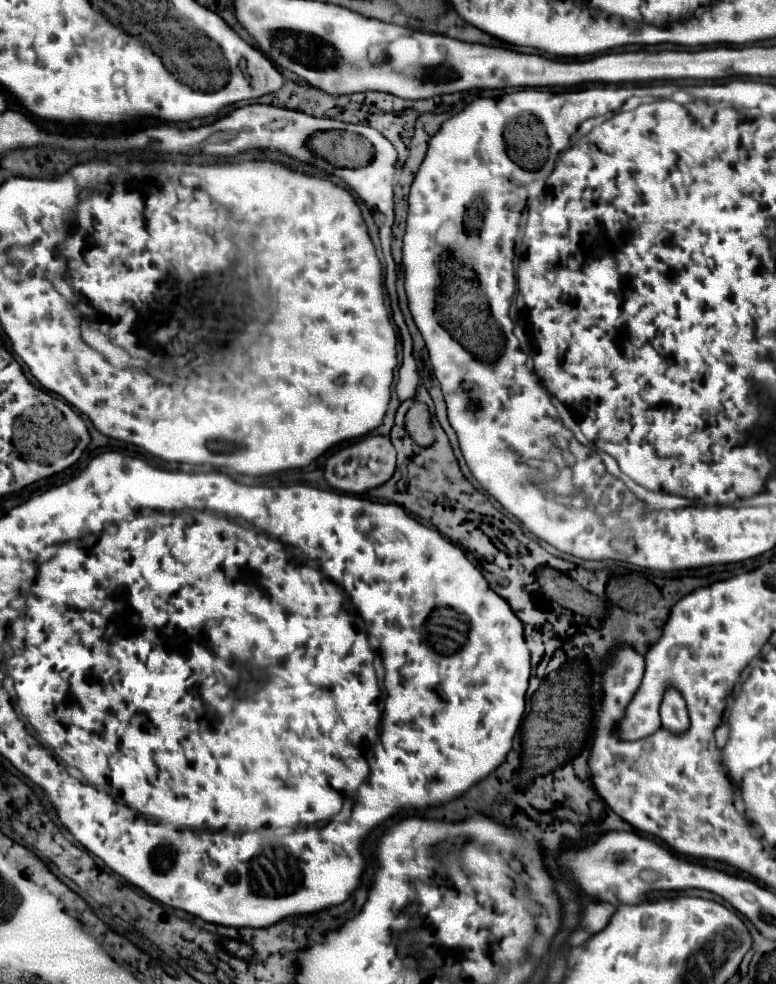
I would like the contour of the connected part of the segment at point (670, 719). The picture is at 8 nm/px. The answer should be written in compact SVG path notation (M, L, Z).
M674 687L666 689L660 705L660 717L662 717L662 727L672 733L682 733L690 727L686 701L678 689Z

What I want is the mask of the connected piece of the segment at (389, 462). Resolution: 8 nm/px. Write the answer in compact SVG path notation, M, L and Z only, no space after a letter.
M368 435L368 437L344 447L344 449L336 451L326 461L324 475L326 475L326 481L330 483L330 487L344 491L344 493L360 495L360 493L366 493L374 487L384 485L394 475L394 469L396 469L396 451L394 451L390 439Z

